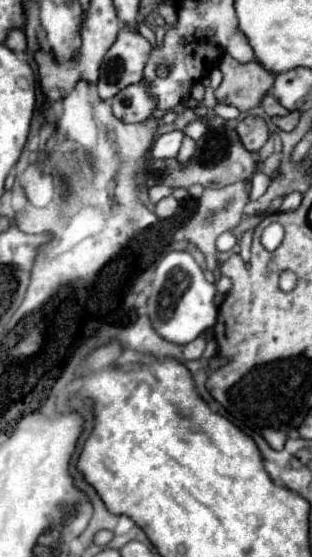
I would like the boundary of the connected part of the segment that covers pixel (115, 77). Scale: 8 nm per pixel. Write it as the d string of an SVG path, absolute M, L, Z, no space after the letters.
M122 26L118 40L106 52L100 66L100 80L96 84L100 98L110 100L126 86L138 84L150 50L150 42L138 30Z

